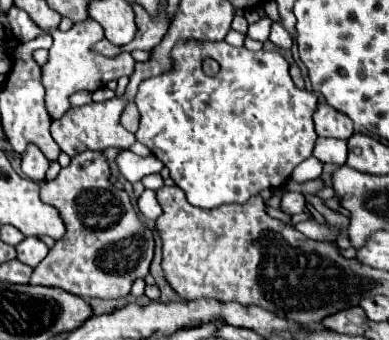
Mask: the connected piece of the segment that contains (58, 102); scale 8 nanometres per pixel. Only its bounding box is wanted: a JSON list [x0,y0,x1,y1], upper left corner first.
[41,19,135,119]

